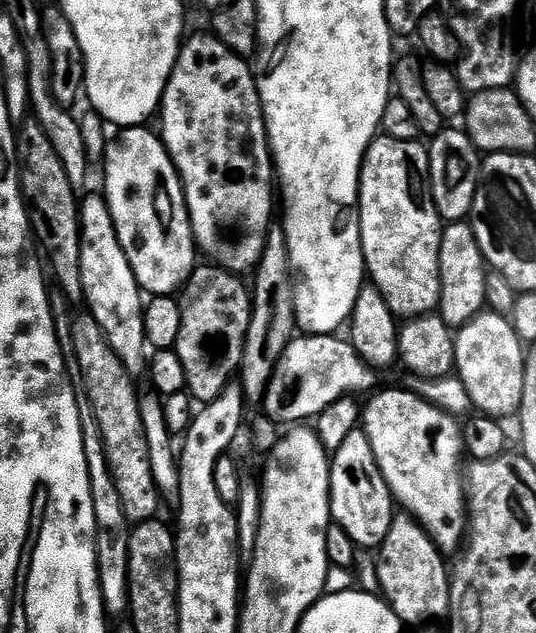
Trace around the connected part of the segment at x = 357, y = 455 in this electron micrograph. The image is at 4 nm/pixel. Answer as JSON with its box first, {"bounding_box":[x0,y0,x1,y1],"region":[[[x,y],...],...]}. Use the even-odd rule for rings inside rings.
{"bounding_box":[330,429,394,548],"region":[[[355,429],[338,446],[330,459],[332,476],[330,477],[330,501],[335,526],[341,527],[351,537],[357,548],[379,548],[394,518],[394,500],[392,490],[382,477],[382,469],[374,457],[370,437],[362,429]]]}

